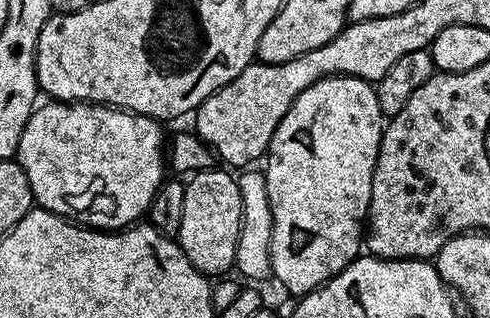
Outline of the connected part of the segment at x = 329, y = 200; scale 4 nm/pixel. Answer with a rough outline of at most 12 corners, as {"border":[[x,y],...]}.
{"border":[[316,81],[264,159],[270,269],[304,296],[364,247],[375,84]]}

